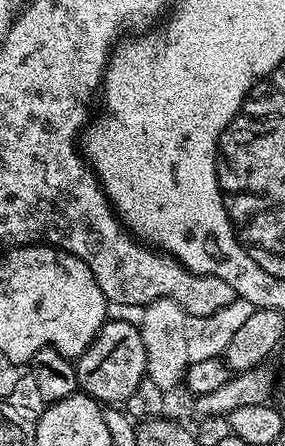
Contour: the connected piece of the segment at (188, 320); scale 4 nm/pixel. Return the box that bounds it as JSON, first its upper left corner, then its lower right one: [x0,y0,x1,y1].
[139,298,252,389]

